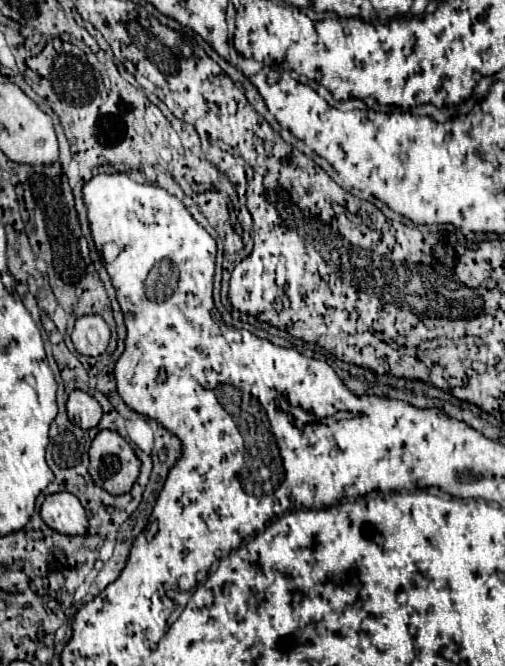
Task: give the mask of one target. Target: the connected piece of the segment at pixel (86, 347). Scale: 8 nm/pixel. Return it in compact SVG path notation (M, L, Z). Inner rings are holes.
M86 315L76 321L72 343L78 353L88 357L98 357L108 349L110 327L100 315Z

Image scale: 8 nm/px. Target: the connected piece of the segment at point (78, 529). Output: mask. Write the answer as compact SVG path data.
M72 493L48 495L40 515L50 529L62 535L86 535L88 531L88 515Z

